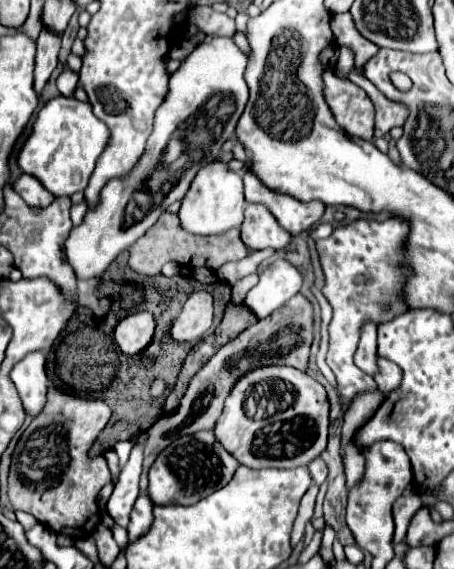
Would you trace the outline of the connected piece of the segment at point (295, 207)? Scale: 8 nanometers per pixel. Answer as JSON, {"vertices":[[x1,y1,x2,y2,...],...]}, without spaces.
{"vertices":[[249,170,243,174,245,180,245,200,249,204,263,204,279,226,289,230,289,234,301,234,313,228,325,212,325,206,321,202,299,202,287,194,277,194,269,188,265,188]]}

